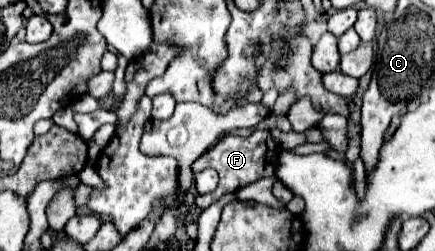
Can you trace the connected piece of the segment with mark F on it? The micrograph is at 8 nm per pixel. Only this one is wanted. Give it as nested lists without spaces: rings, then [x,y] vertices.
[[[257,129],[255,133],[247,138],[227,135],[214,144],[214,148],[210,148],[206,154],[202,154],[192,170],[194,172],[200,172],[204,168],[214,168],[220,176],[220,182],[218,182],[218,188],[212,192],[212,194],[204,194],[204,196],[198,196],[196,198],[196,206],[198,208],[208,208],[212,202],[216,202],[222,194],[226,192],[236,192],[244,186],[248,186],[250,182],[258,180],[258,178],[264,178],[264,176],[272,176],[274,170],[276,170],[276,162],[278,162],[278,152],[280,148],[272,142],[266,142],[269,137],[269,132]]]

